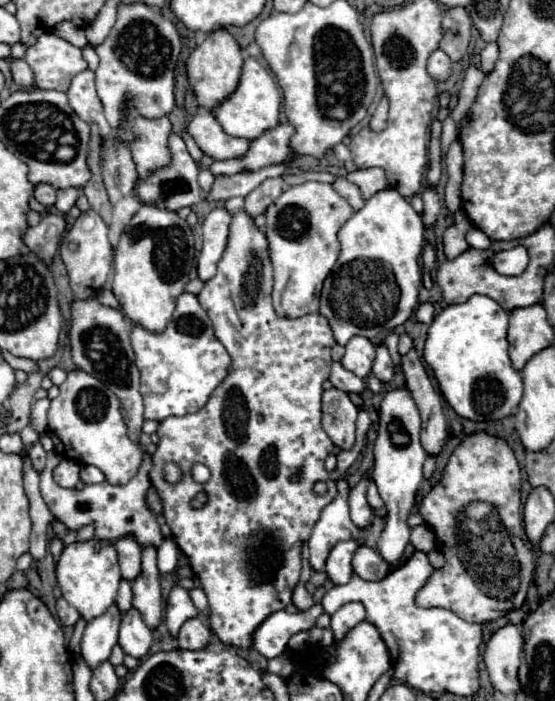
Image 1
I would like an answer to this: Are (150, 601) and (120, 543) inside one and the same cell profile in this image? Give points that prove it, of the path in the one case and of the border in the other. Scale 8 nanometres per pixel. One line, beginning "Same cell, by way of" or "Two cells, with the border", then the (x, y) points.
Two cells, with the border (132, 582), (140, 574), (141, 571), (142, 547)

